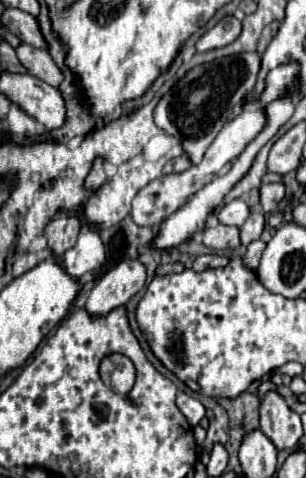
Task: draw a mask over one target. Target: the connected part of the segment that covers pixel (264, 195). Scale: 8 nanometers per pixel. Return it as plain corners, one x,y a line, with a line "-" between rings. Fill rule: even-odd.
282,182
276,184
262,184
260,186
260,206
264,214
270,214
278,208
278,202
286,196
286,188

